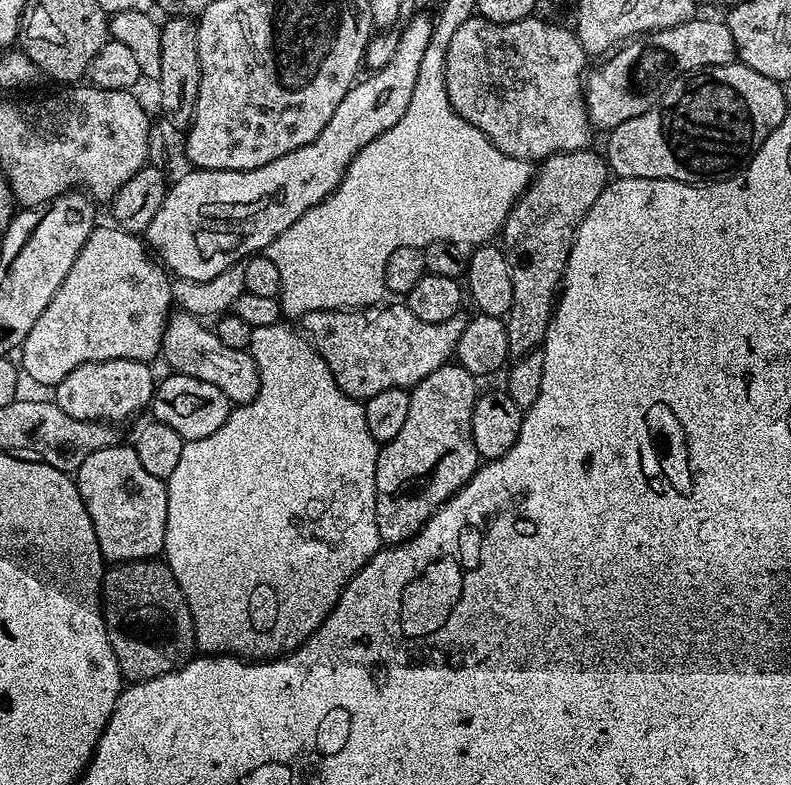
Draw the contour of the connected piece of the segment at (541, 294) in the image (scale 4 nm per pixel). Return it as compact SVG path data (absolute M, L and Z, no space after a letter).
M592 151L560 152L543 161L504 223L502 251L510 266L513 287L511 310L504 321L508 352L513 359L520 359L543 345L576 230L610 182L607 159Z

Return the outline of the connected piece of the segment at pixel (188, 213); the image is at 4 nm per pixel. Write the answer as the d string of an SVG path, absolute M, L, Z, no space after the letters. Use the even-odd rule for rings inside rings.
M416 14L409 20L412 21L401 30L400 37L395 37L390 62L368 74L372 76L357 79L346 98L338 102L338 110L334 110L330 122L322 126L322 134L318 134L314 142L290 154L282 154L282 158L274 158L274 162L266 162L266 166L258 166L254 170L188 170L176 185L173 183L169 187L162 206L147 228L146 244L155 259L173 277L206 282L210 278L218 278L222 270L237 267L245 258L263 253L270 242L278 238L278 234L290 230L290 226L294 226L294 222L298 222L306 210L321 204L339 186L350 162L366 145L386 134L390 126L398 126L398 118L402 118L402 114L406 114L406 106L410 106L414 81L418 78L418 69L422 66L426 46L430 46L432 33L431 15Z

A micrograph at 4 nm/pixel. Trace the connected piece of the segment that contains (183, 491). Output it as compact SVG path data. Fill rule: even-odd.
M281 322L271 324L270 326L258 326L252 329L252 342L250 351L256 367L260 370L260 389L256 397L248 404L241 404L233 407L232 412L226 418L226 422L222 426L218 426L218 430L214 430L214 434L210 434L206 438L198 438L185 442L182 446L182 455L178 462L178 467L174 469L174 474L170 474L170 478L166 482L168 489L168 509L166 510L166 538L164 539L163 555L166 557L166 563L170 571L174 574L174 578L178 582L178 586L182 586L182 594L186 598L186 602L192 611L194 618L194 630L196 631L196 647L204 654L231 654L241 658L247 658L249 661L258 660L275 660L278 656L286 656L294 651L302 642L306 642L306 638L310 638L310 634L314 634L314 630L318 630L318 626L330 614L330 610L334 610L334 606L338 602L338 598L342 594L342 590L350 582L350 578L354 578L354 574L358 574L358 570L362 570L362 566L366 566L366 562L370 562L370 558L374 558L374 554L379 552L382 547L382 541L378 534L378 522L376 521L376 463L378 462L378 454L380 448L376 440L370 434L370 426L366 426L366 414L361 401L350 398L338 386L338 382L334 382L334 374L330 374L330 366L326 366L326 362L316 353L316 347L305 338L299 331L296 332L292 328L287 328L287 323Z

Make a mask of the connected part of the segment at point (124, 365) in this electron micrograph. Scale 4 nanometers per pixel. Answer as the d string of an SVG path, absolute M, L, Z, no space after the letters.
M103 360L86 362L78 370L70 370L62 382L55 385L54 403L70 418L117 422L128 420L135 412L149 407L154 391L154 379L147 363L142 360Z

